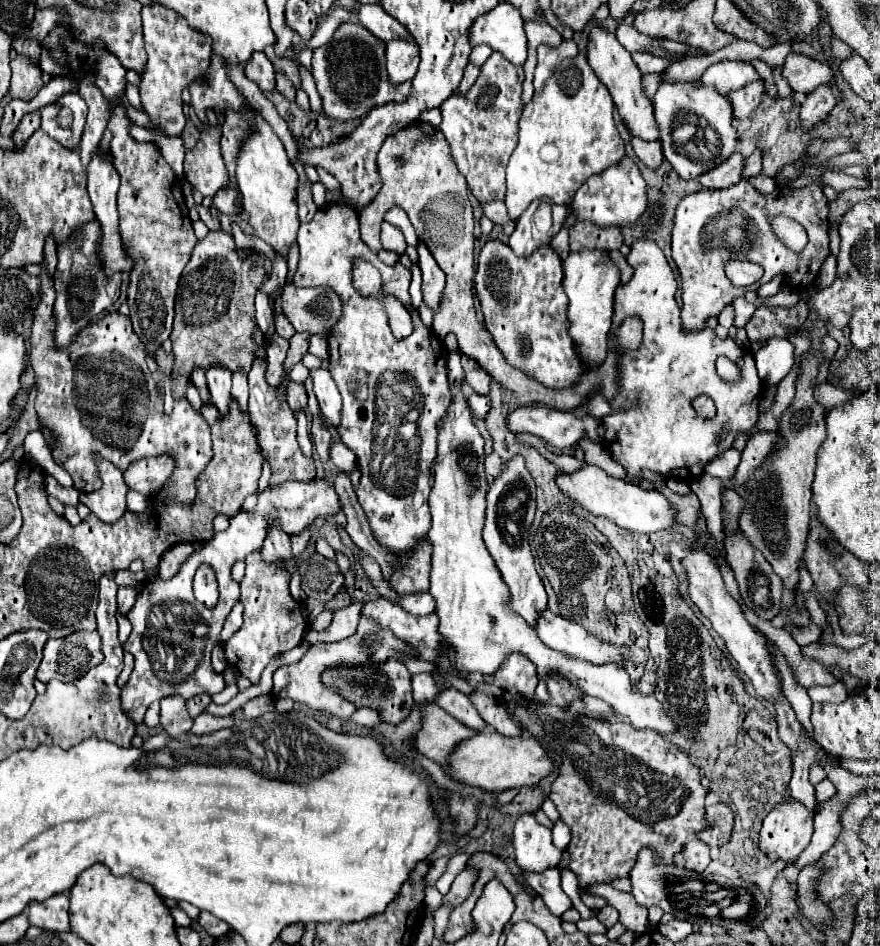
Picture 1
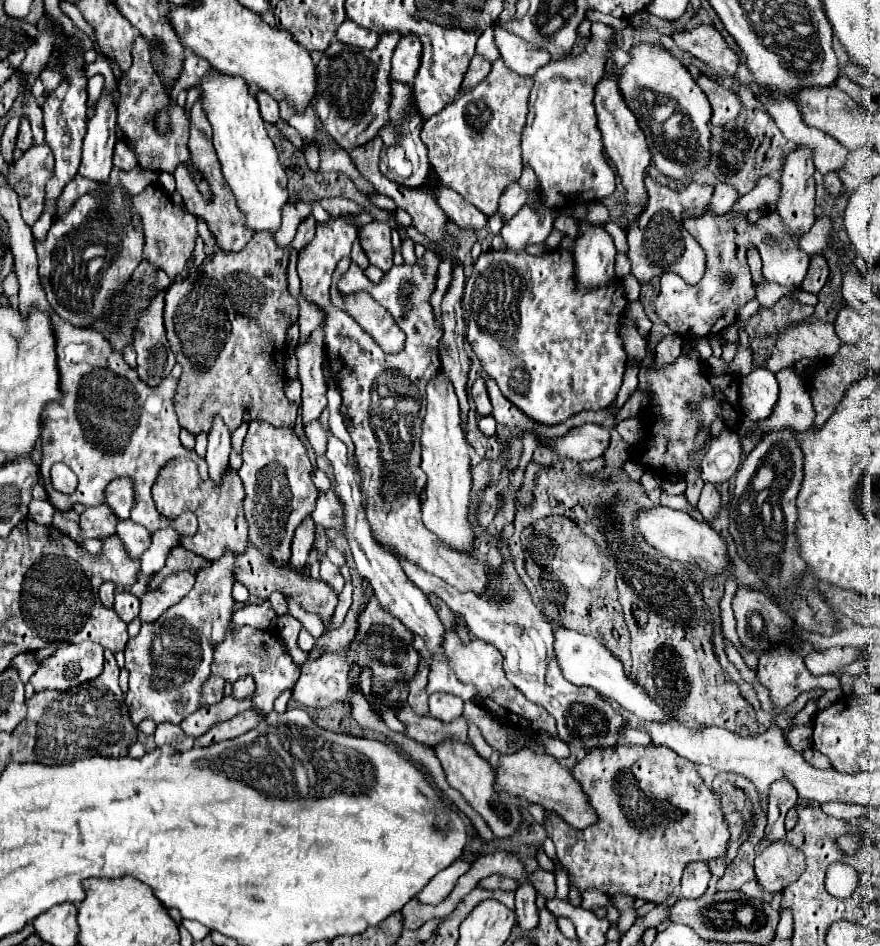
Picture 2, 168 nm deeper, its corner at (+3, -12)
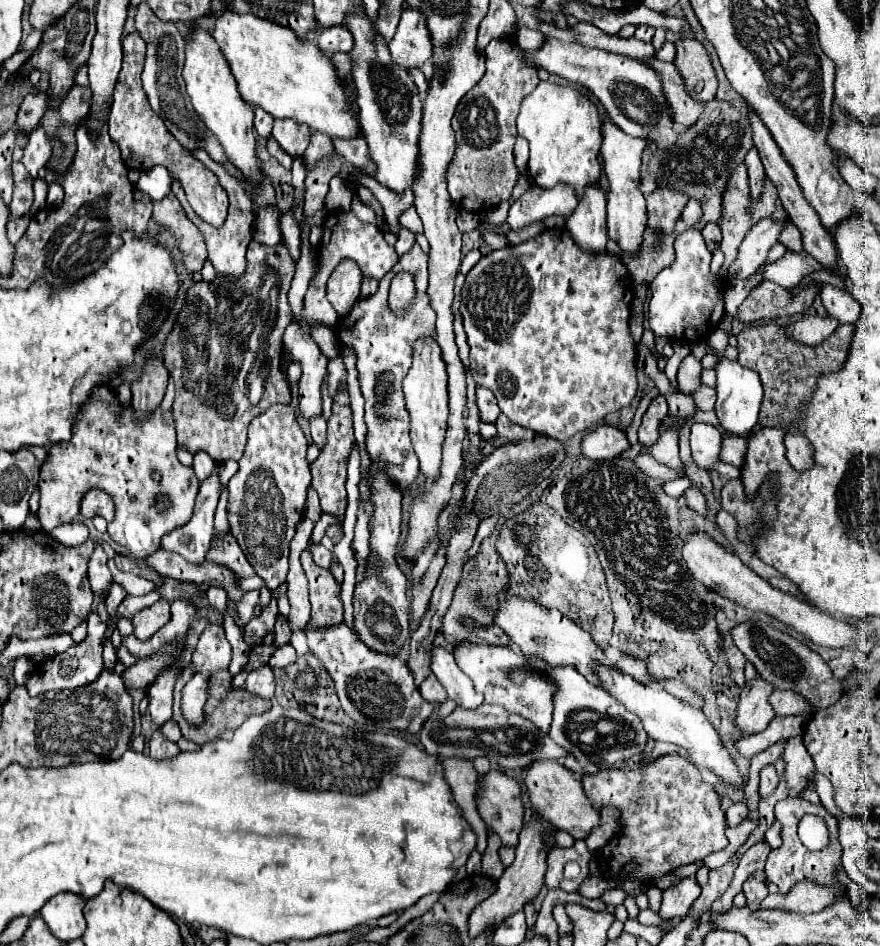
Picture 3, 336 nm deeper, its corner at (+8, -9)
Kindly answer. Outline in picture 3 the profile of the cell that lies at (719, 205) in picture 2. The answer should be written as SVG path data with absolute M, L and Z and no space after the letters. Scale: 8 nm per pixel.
M691 199L691 201L685 205L681 219L677 221L677 231L679 231L679 233L683 233L685 229L693 227L693 225L701 219L701 215L703 215L703 209L701 209L699 199Z

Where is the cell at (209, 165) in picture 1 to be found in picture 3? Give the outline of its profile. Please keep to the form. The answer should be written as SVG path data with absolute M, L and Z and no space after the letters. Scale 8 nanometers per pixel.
M195 149L193 155L195 155L207 169L211 169L211 171L217 175L221 187L225 187L225 191L227 191L227 195L229 195L229 217L227 217L227 221L225 221L221 227L211 227L209 223L205 223L205 221L191 209L191 205L189 205L187 199L185 199L185 191L183 191L183 187L181 187L177 181L173 183L173 195L179 199L181 207L183 207L185 213L187 213L187 217L189 217L189 219L197 225L197 229L203 233L203 237L205 237L205 241L207 241L209 259L211 259L215 271L217 271L217 273L225 273L225 275L243 273L243 271L245 271L245 251L247 251L247 245L249 245L249 241L251 241L253 221L255 221L253 201L251 201L251 197L245 193L241 181L239 181L237 177L233 177L231 173L227 173L221 163L217 165L217 161L213 161L205 149Z

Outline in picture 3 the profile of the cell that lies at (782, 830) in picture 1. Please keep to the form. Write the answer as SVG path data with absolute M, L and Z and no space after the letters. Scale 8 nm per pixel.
M763 871L753 873L745 883L743 883L743 893L747 895L747 907L759 909L759 903L769 895L769 881Z

